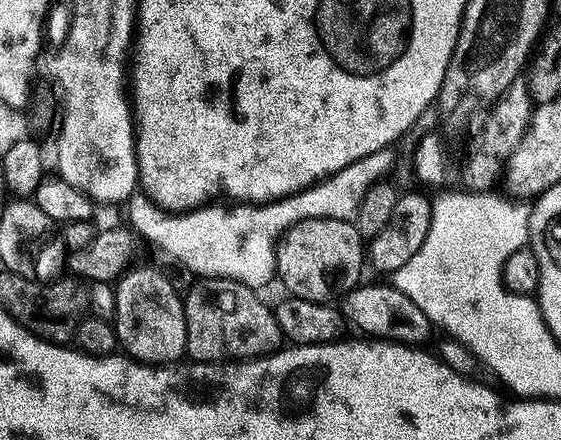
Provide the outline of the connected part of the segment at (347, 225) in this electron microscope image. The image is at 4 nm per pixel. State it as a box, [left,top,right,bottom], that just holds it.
[275,219,367,302]

